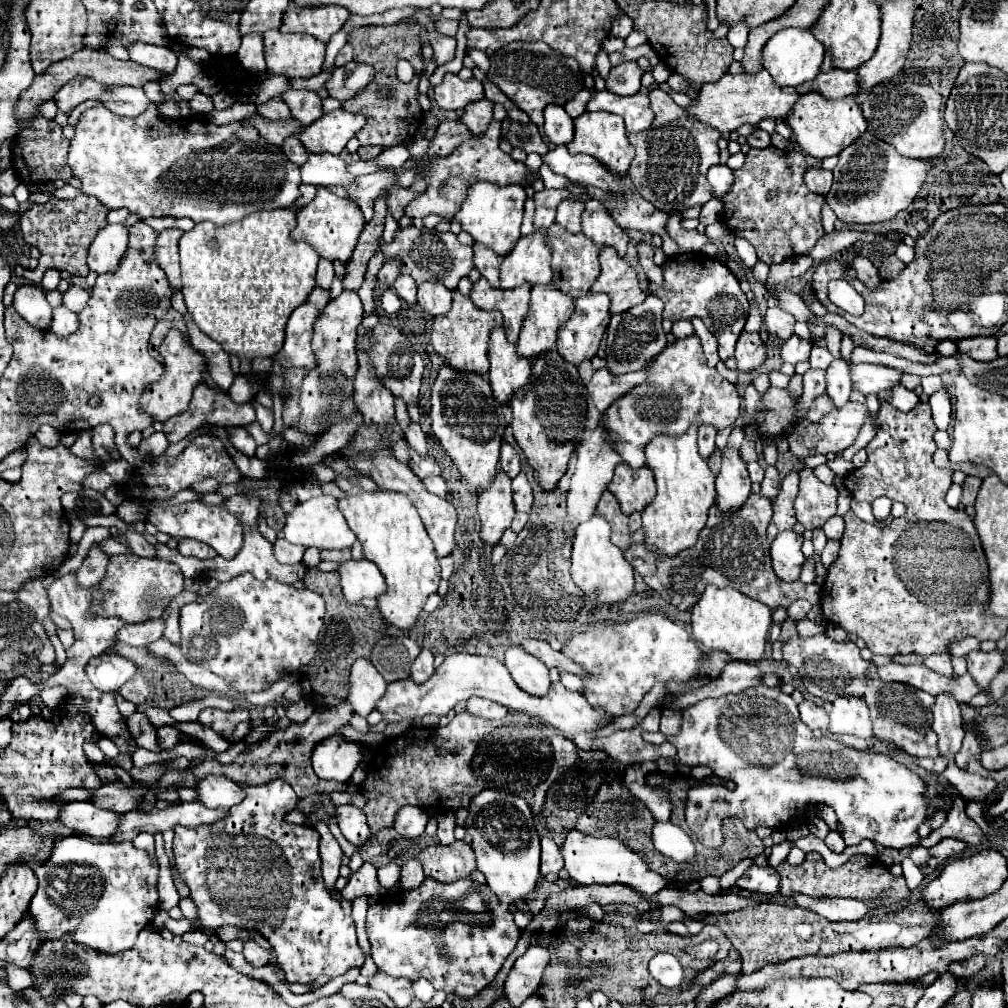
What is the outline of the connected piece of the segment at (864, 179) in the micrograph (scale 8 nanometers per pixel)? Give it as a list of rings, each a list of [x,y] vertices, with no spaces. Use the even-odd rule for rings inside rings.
[[[868,133],[858,137],[838,157],[840,161],[834,169],[834,183],[826,195],[826,203],[842,223],[866,225],[892,219],[914,201],[928,173],[926,159],[902,157],[894,147]]]

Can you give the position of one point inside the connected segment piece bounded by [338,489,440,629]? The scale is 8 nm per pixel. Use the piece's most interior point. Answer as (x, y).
(392, 534)

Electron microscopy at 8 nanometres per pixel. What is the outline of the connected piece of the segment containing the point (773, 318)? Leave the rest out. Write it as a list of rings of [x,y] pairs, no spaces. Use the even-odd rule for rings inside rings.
[[[778,307],[768,309],[764,315],[764,325],[766,325],[768,333],[778,335],[784,341],[794,333],[794,323],[796,323],[796,319]]]

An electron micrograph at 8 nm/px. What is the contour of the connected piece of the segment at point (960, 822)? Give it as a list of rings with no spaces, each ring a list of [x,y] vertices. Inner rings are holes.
[[[954,799],[952,809],[948,811],[948,817],[946,817],[946,823],[944,823],[940,829],[932,831],[930,837],[922,839],[920,843],[922,843],[924,847],[932,847],[932,845],[940,843],[942,839],[948,839],[948,837],[950,837],[950,839],[958,839],[958,841],[964,841],[964,843],[976,845],[976,847],[980,847],[980,845],[992,845],[992,843],[984,837],[982,829],[978,829],[976,823],[966,817],[964,805],[966,805],[964,799]]]

